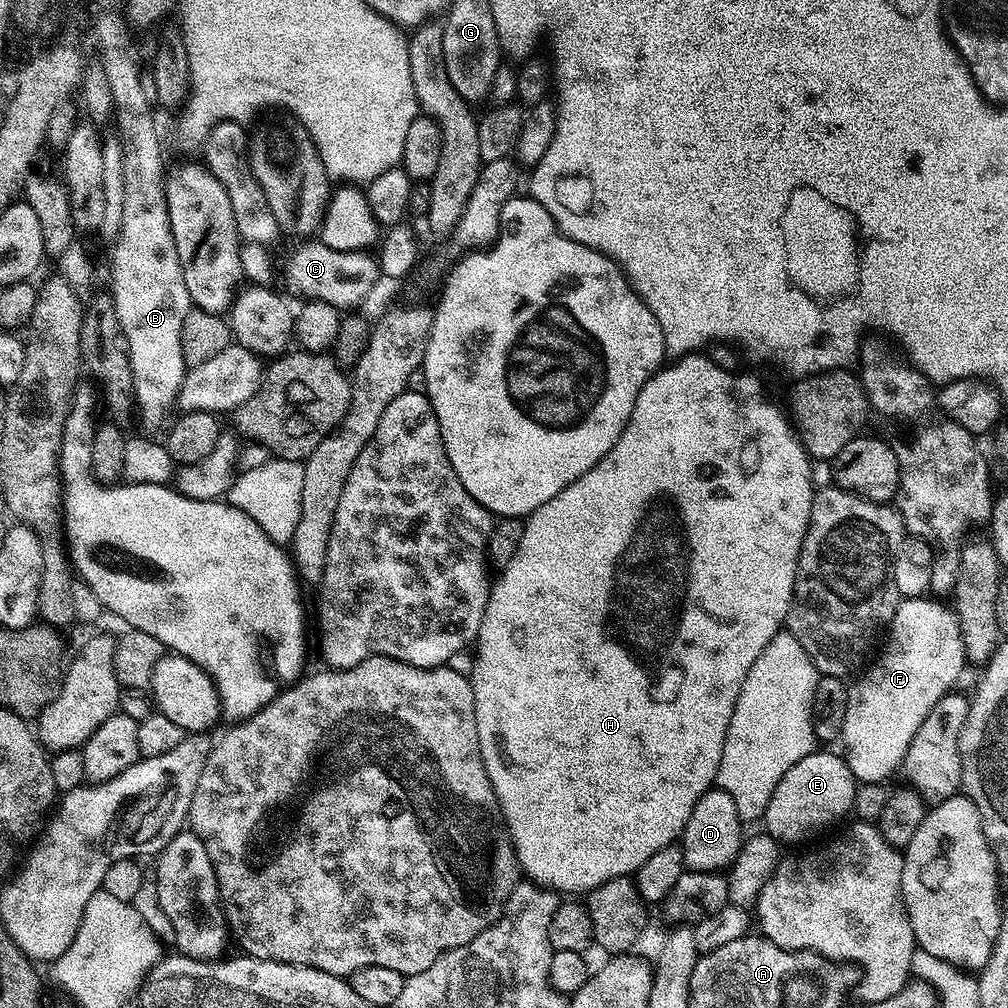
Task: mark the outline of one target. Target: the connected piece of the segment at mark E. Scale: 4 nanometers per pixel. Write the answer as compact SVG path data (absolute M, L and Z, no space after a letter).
M814 750L796 762L778 782L762 817L762 826L777 843L798 842L820 831L828 822L849 815L858 781L843 755Z

